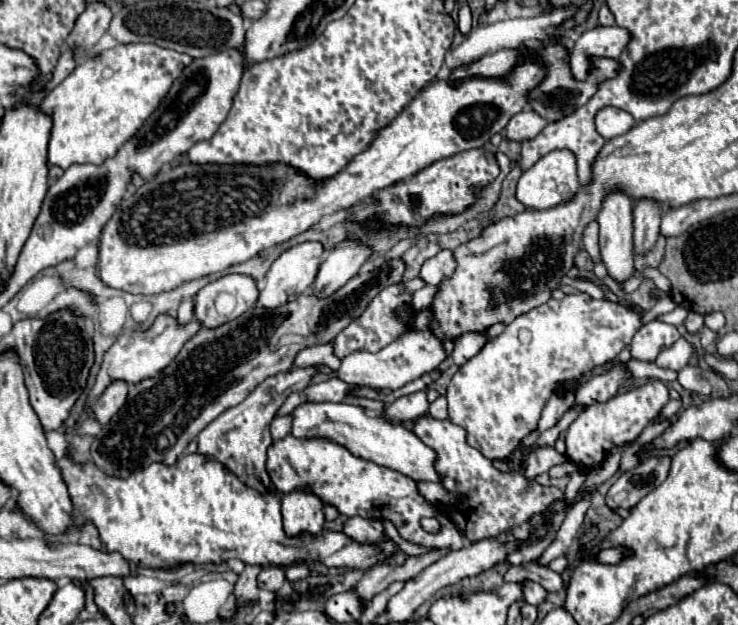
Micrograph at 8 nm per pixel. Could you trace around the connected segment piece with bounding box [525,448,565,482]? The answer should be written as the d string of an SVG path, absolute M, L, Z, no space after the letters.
M549 448L549 450L535 450L535 452L529 454L529 458L527 458L525 478L527 478L529 482L533 482L539 474L547 472L551 466L555 466L555 464L559 464L559 462L563 462L563 460L565 460L565 456L557 454L553 448Z

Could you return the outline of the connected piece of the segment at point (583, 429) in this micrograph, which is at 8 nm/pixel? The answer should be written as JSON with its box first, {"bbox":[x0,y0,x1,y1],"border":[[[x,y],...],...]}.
{"bbox":[565,378,669,470],"border":[[[653,378],[647,384],[621,392],[603,404],[587,406],[567,430],[567,438],[565,438],[567,454],[565,456],[571,462],[579,464],[583,470],[587,470],[591,466],[599,466],[607,458],[613,444],[623,444],[623,442],[635,440],[641,434],[641,430],[659,414],[659,410],[667,402],[669,402],[667,384]]]}

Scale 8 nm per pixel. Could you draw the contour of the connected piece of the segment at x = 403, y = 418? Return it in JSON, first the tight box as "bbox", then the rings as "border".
{"bbox":[383,392,429,424],"border":[[[413,392],[413,394],[401,396],[395,402],[385,404],[383,408],[383,418],[391,424],[417,422],[427,414],[429,414],[429,400],[425,392]]]}

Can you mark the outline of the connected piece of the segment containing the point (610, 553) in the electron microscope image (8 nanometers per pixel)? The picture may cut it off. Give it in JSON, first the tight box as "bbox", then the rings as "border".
{"bbox":[599,548,627,564],"border":[[[611,548],[611,550],[603,550],[599,554],[599,562],[605,562],[605,564],[613,564],[613,562],[619,562],[627,552],[625,550],[617,550],[617,548]]]}

